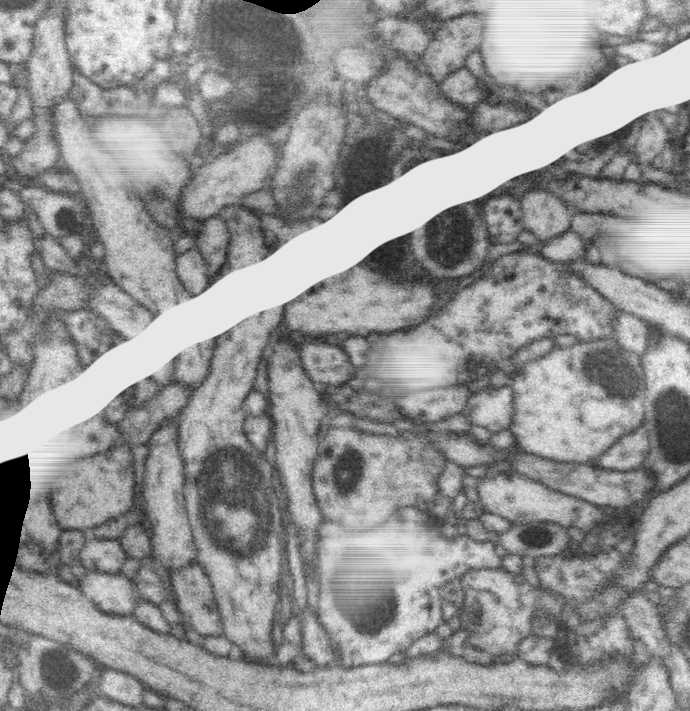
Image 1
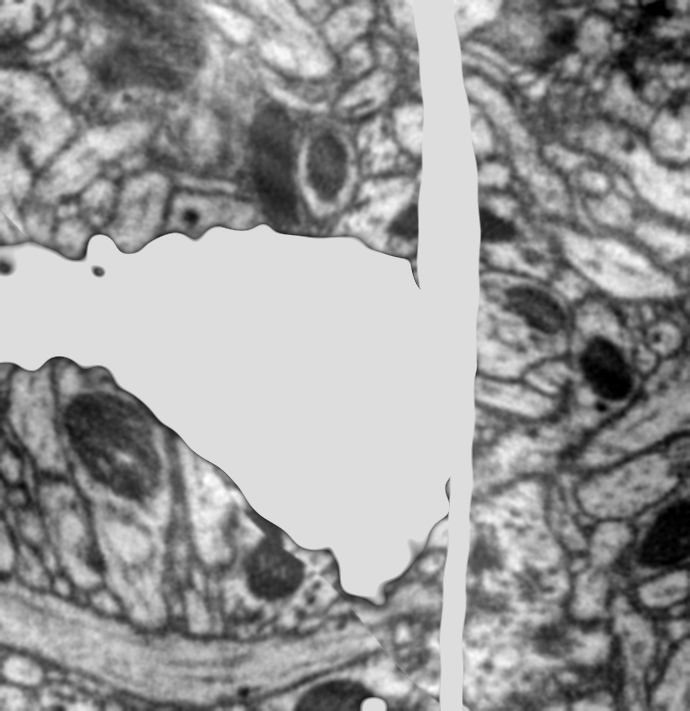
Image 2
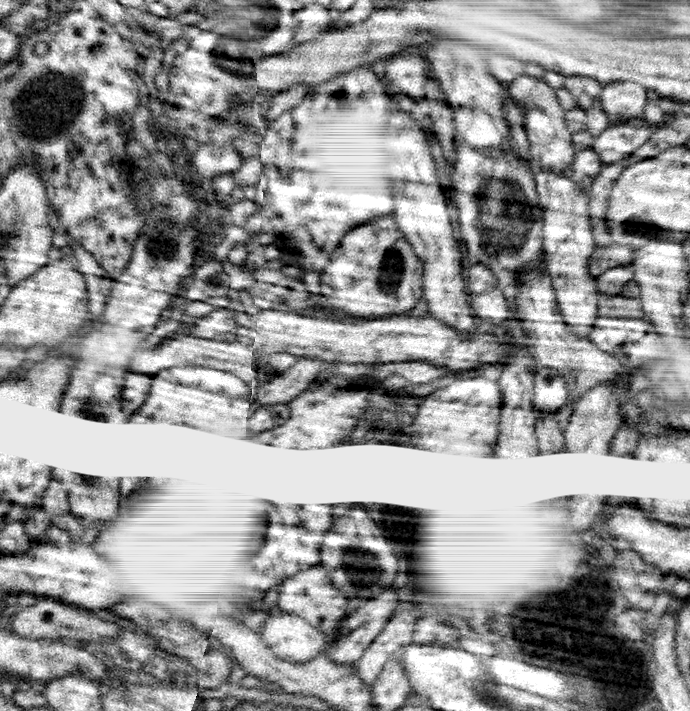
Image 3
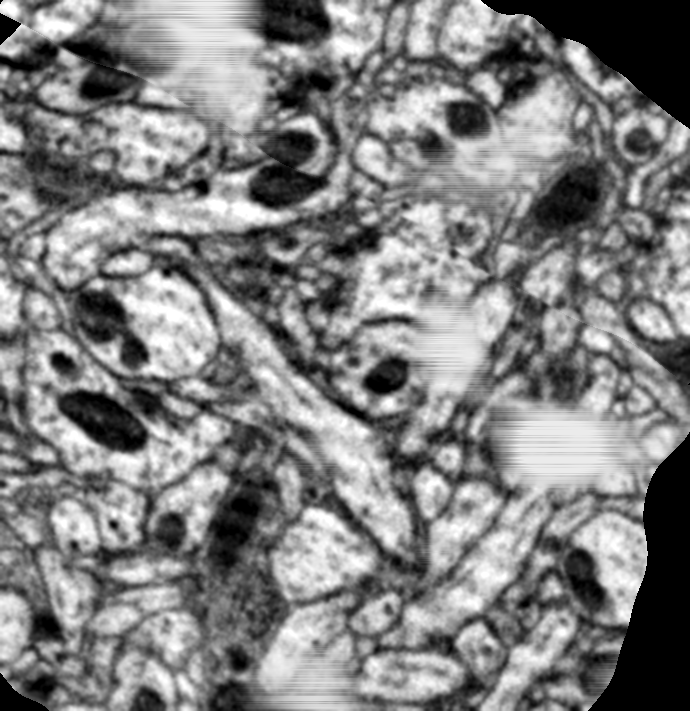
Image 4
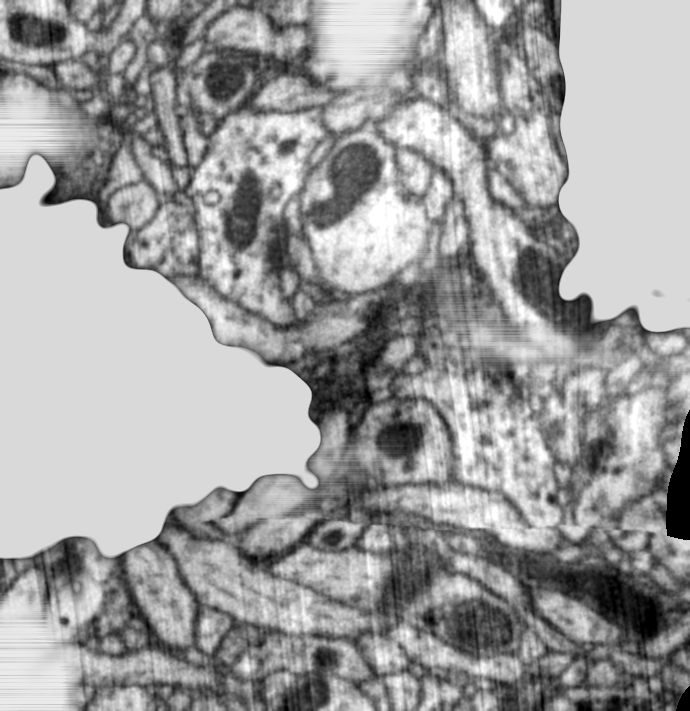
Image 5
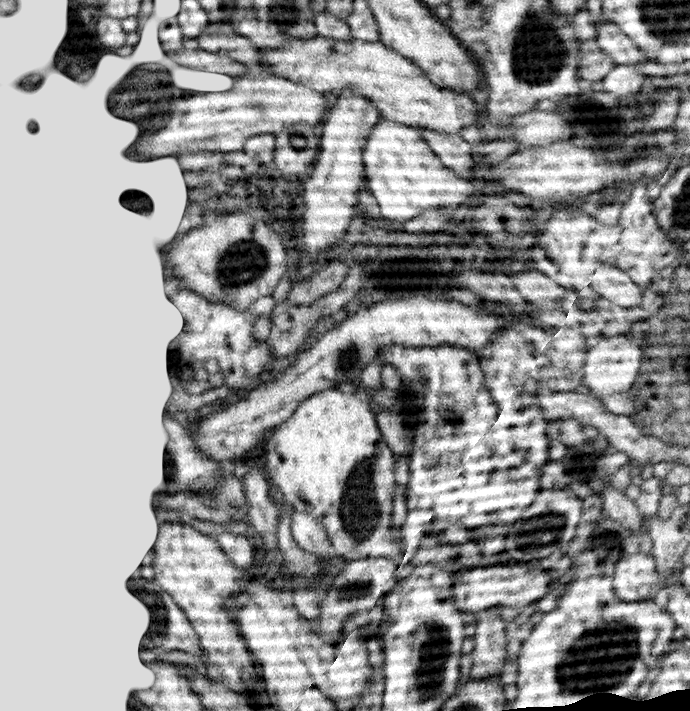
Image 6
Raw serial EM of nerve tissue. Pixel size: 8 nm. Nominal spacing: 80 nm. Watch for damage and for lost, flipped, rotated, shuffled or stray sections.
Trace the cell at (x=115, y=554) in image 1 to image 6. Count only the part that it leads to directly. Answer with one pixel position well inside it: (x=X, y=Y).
(x=191, y=18)

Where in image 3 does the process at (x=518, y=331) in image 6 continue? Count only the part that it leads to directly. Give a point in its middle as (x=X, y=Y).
(x=308, y=594)

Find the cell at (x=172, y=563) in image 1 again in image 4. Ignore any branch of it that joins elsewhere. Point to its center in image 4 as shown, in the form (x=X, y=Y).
(x=497, y=560)

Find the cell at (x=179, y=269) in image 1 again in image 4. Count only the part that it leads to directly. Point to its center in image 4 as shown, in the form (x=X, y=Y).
(x=374, y=615)

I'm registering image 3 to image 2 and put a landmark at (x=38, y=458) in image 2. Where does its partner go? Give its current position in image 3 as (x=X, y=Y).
(x=562, y=172)

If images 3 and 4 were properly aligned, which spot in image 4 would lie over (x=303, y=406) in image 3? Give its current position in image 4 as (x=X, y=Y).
(x=211, y=422)

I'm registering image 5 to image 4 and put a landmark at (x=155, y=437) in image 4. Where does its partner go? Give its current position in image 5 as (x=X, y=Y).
(x=248, y=256)

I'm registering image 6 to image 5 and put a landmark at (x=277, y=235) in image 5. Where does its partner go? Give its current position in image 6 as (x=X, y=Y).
(x=413, y=429)

